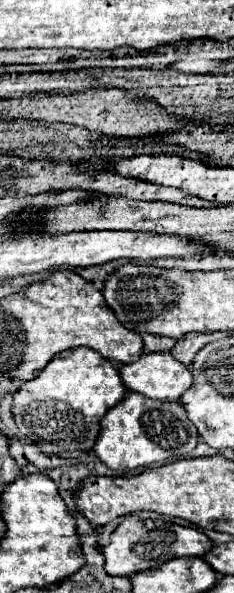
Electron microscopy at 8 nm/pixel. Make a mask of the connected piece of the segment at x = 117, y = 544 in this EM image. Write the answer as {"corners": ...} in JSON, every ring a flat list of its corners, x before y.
{"corners":[[132,517,124,519,118,529,112,533,110,543,104,549,106,573,118,577,132,577,144,569,158,567,176,557,202,557,212,549,212,541,194,527,182,527,170,521,136,521]]}

